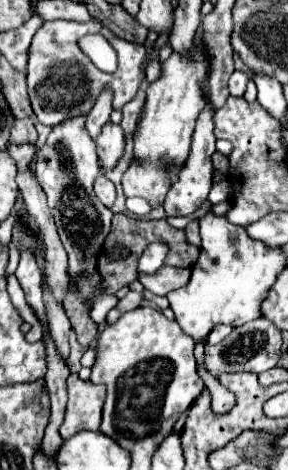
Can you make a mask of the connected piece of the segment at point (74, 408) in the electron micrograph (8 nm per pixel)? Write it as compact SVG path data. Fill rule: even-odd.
M75 373L67 379L69 403L65 413L65 423L61 433L65 439L71 435L91 429L97 431L101 425L101 411L105 403L105 385L95 385L91 381L81 381Z

